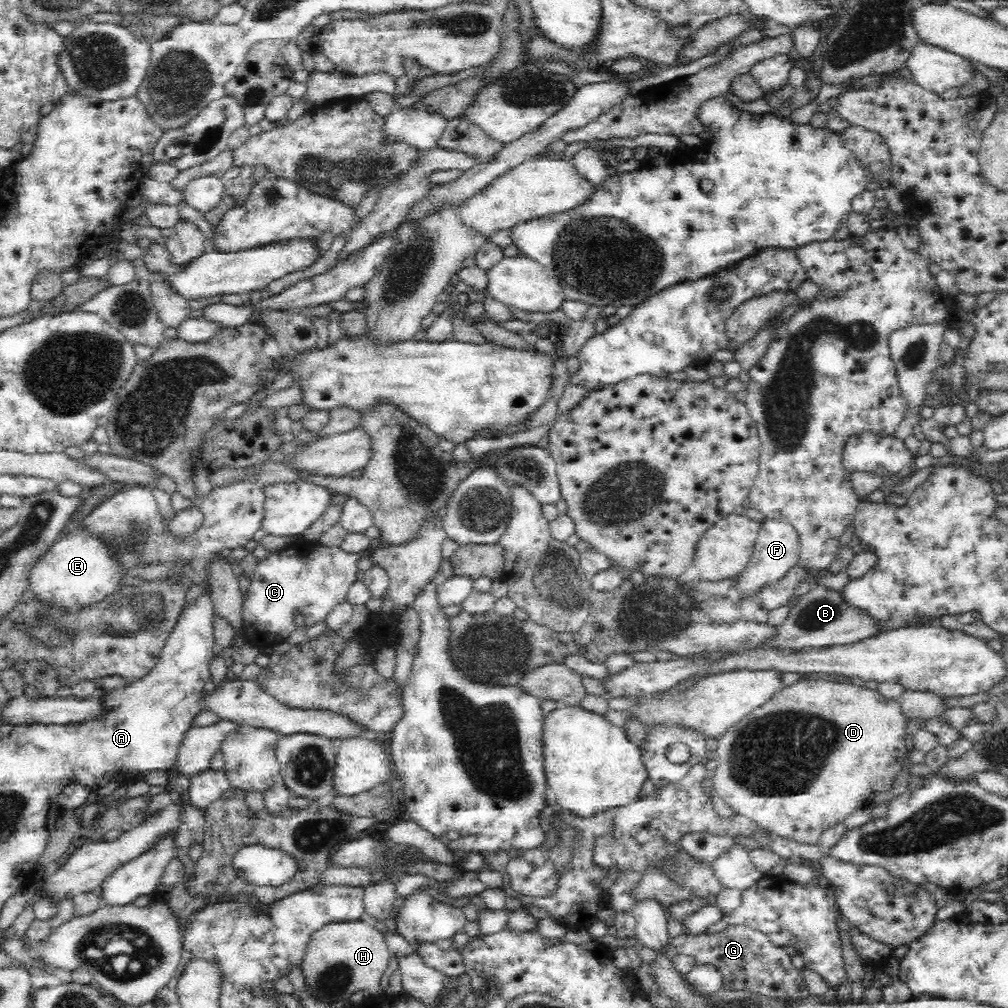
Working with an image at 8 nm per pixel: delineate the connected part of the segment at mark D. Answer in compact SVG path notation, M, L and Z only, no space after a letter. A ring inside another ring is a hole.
M842 678L804 679L784 686L778 693L774 693L770 700L758 705L752 712L742 717L734 726L731 726L718 739L716 749L717 767L713 770L714 789L735 813L754 821L758 827L776 836L790 838L801 844L819 844L820 834L834 826L837 822L844 821L850 814L868 804L880 793L890 791L892 784L903 769L903 764L908 761L908 749L905 740L906 720L899 704L895 700L886 699L877 690L860 687Z

